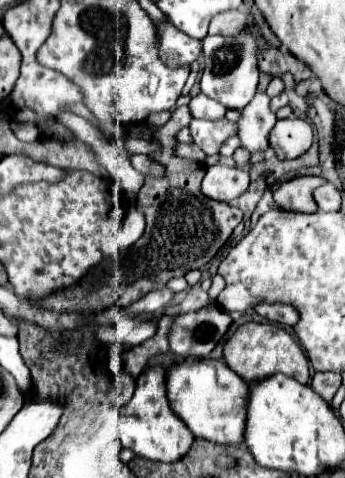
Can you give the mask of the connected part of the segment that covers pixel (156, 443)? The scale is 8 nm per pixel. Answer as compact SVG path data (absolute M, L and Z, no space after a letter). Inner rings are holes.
M153 366L137 378L137 388L127 406L121 410L121 442L123 448L133 450L137 456L153 460L153 462L175 462L187 454L195 436L189 428L179 420L167 404L165 396L165 370L161 366Z

